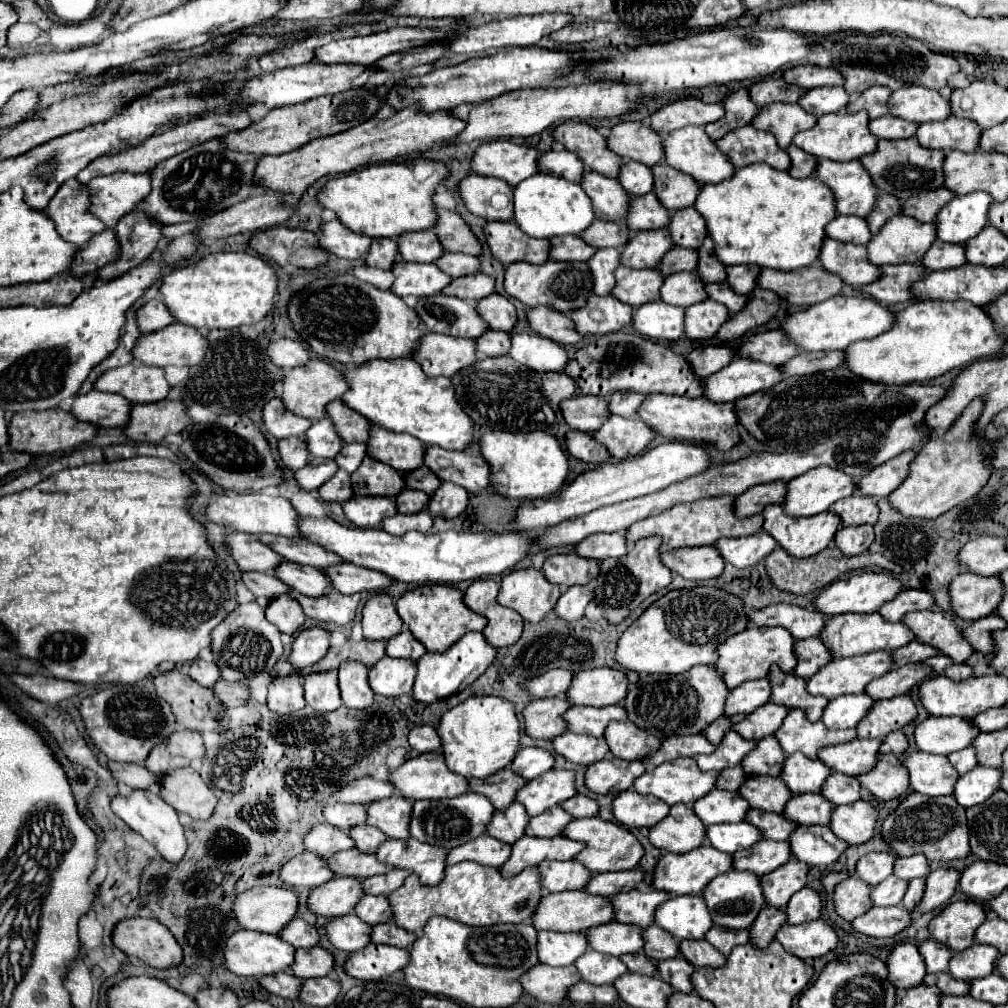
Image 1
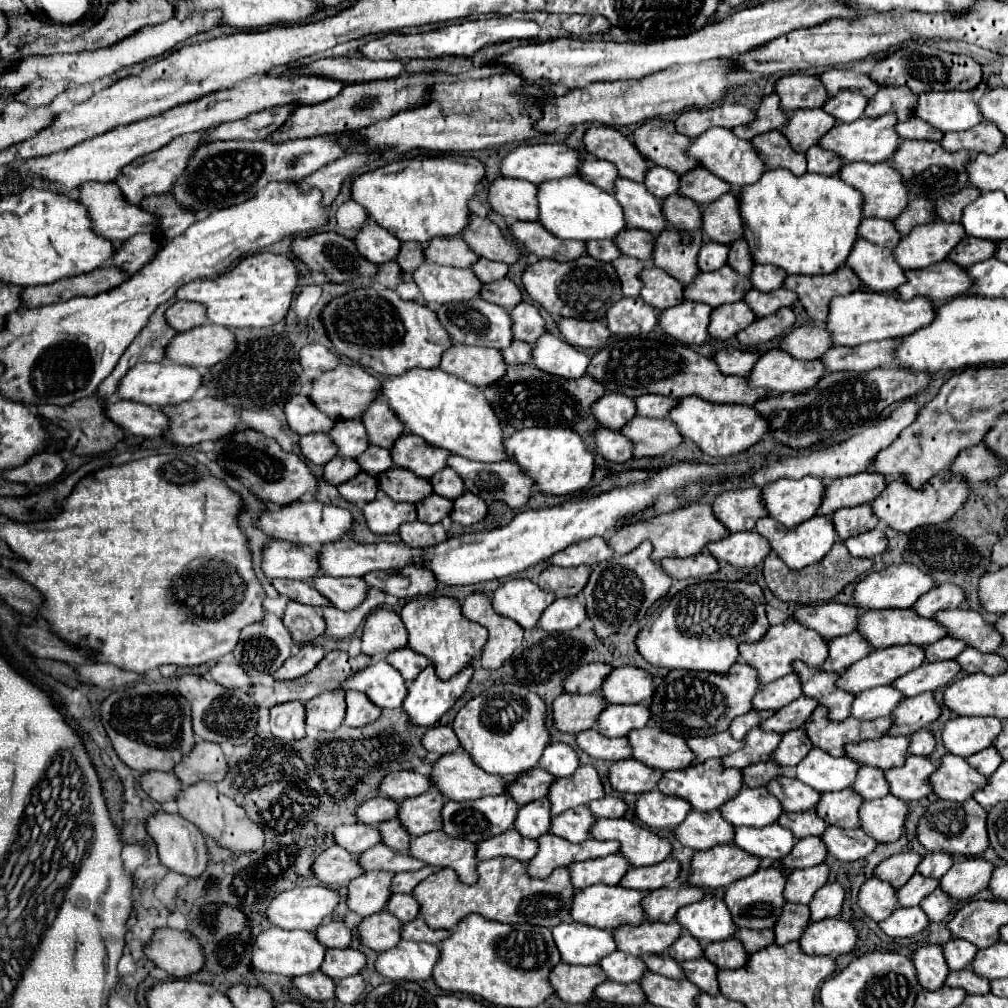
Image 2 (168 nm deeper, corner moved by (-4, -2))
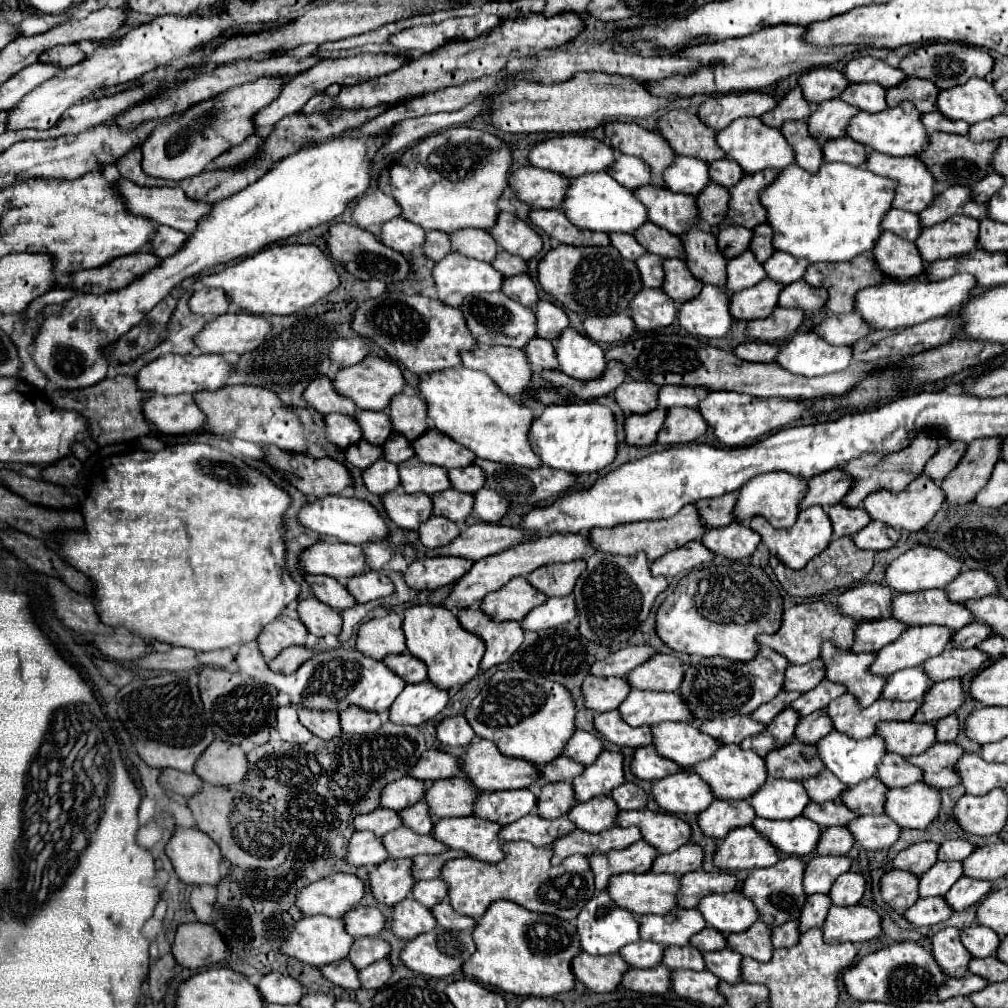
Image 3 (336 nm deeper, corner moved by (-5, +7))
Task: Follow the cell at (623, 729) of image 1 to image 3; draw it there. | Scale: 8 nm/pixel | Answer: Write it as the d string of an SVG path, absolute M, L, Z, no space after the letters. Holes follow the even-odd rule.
M658 723L652 725L652 745L660 757L666 757L680 767L696 765L718 749L718 741L700 733L688 723Z

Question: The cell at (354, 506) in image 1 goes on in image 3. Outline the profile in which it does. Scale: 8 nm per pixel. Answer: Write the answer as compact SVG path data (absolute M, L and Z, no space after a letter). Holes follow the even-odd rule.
M390 491L382 495L382 505L388 517L402 529L414 529L422 525L432 513L432 501L426 493L408 495L404 491Z

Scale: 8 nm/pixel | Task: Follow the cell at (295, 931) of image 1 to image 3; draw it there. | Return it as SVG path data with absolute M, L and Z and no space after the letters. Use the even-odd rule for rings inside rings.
M354 907L344 917L344 929L352 937L378 935L384 927L384 917L376 907Z

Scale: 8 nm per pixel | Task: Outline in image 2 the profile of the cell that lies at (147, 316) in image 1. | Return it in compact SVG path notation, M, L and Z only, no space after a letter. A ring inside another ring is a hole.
M185 300L175 302L167 310L165 316L167 316L169 326L173 326L179 332L187 332L187 330L197 328L197 326L201 326L201 324L207 322L207 318L205 318L205 306L201 306L197 302L185 302Z

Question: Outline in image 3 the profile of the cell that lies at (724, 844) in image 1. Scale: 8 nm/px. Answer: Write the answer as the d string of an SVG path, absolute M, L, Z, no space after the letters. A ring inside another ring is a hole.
M756 817L752 821L756 833L770 841L784 855L808 855L820 837L820 827L806 817L794 817L790 821L770 821Z

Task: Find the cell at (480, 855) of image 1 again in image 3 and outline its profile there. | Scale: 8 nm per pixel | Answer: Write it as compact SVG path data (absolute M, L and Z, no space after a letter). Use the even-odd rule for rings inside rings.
M526 815L506 827L500 829L500 841L528 841L536 847L548 847L558 837L564 837L570 833L574 825L568 821L568 817L558 817L554 821L546 821L538 815Z

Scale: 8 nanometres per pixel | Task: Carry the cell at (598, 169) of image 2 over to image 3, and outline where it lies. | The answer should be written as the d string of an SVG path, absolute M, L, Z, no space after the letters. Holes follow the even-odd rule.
M618 155L614 163L608 167L608 175L628 189L636 189L640 185L652 183L652 175L648 167L638 157L630 157L630 155Z

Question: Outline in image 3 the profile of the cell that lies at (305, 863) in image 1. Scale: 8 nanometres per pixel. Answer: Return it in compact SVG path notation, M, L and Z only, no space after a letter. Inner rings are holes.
M356 831L342 859L354 867L376 867L378 863L388 859L388 853L386 849L382 849L380 837L376 837L374 833Z

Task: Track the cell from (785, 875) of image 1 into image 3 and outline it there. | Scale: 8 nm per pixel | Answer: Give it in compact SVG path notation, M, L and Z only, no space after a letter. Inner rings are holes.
M846 855L840 857L812 857L804 871L804 891L808 895L828 893L830 885L850 869L852 861Z

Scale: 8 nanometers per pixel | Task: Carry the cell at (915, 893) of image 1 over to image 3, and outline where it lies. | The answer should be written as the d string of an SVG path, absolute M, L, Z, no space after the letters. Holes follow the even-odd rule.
M960 877L950 891L944 895L944 901L948 903L950 909L954 911L962 911L974 903L978 903L982 897L986 897L990 893L992 883L990 881L978 881L978 879L970 879L970 877Z

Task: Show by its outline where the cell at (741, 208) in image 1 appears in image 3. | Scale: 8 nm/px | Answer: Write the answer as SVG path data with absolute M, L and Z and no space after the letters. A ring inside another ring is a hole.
M792 163L776 175L774 183L760 191L760 203L766 209L766 221L774 231L774 249L790 253L798 259L808 259L810 263L850 261L850 257L856 257L858 253L872 251L876 239L882 233L880 221L890 209L892 197L894 181L874 175L864 167L852 167L846 163L822 163L816 173L808 173Z

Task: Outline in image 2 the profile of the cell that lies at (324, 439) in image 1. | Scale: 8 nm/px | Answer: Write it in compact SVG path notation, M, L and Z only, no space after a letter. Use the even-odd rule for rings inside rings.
M339 420L333 426L333 430L329 432L329 436L333 438L335 446L339 448L339 456L357 458L369 446L367 430L361 420Z

